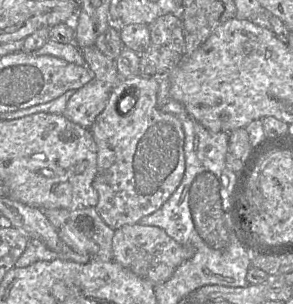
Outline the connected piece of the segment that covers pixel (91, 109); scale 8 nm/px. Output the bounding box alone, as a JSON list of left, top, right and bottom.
[62,79,111,129]

